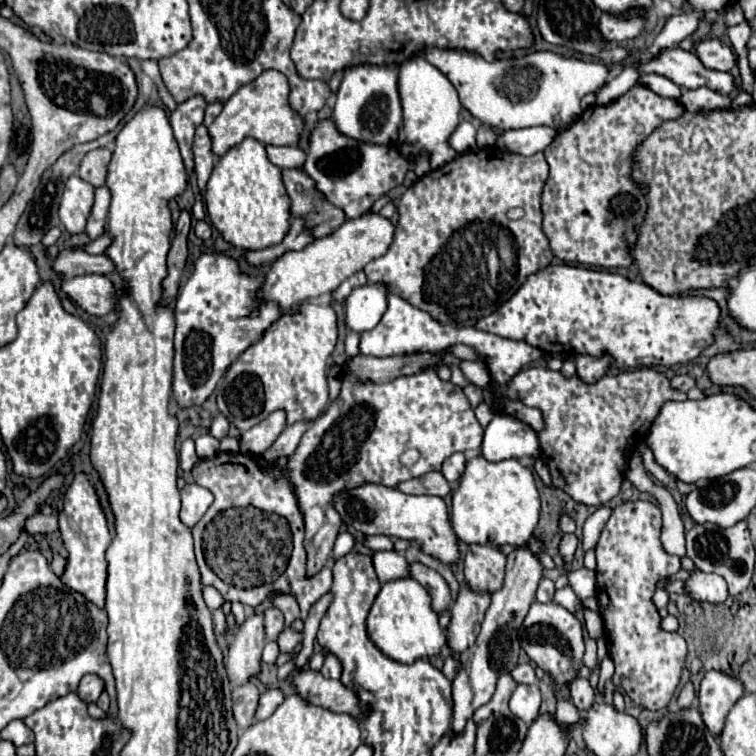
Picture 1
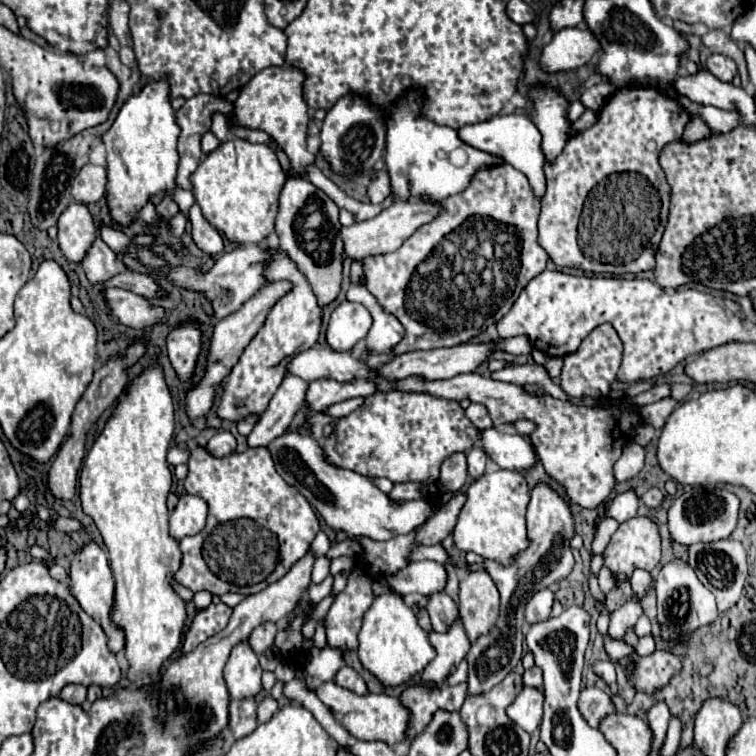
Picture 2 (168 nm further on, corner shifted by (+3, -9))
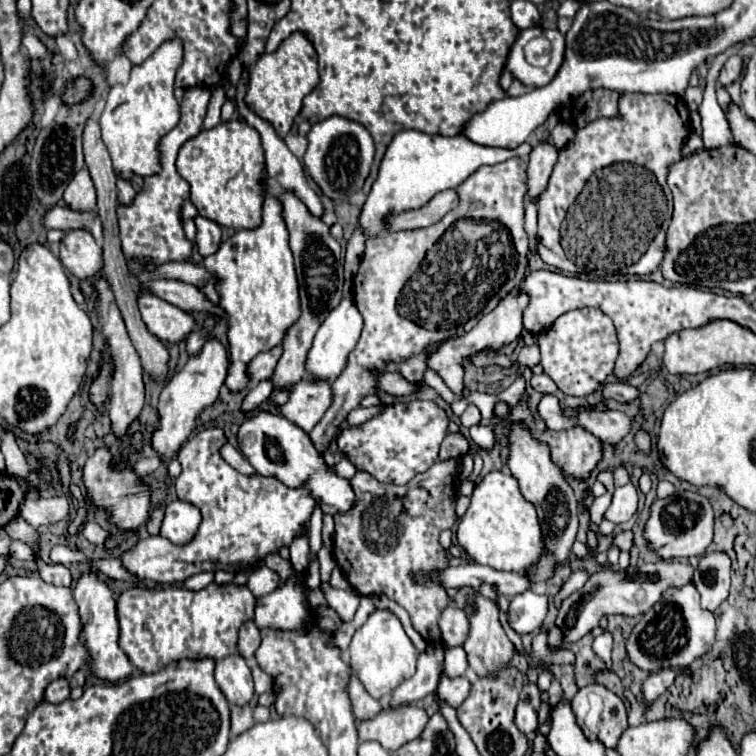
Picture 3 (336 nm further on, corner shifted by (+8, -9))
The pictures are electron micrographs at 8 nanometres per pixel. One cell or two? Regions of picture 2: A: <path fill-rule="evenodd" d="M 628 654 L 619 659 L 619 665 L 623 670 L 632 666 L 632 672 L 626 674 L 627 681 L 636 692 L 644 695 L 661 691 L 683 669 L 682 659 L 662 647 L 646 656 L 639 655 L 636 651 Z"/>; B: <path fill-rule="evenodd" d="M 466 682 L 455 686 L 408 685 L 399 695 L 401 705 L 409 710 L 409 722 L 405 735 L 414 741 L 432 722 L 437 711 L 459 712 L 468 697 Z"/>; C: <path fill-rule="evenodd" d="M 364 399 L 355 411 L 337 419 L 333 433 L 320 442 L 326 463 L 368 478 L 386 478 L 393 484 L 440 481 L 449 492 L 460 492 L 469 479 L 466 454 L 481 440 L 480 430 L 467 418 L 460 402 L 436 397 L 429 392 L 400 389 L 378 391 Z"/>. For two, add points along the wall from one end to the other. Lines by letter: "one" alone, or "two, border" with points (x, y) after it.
A: one
B: one
C: two, border (465, 454), (463, 452), (451, 454), (440, 465), (438, 480)

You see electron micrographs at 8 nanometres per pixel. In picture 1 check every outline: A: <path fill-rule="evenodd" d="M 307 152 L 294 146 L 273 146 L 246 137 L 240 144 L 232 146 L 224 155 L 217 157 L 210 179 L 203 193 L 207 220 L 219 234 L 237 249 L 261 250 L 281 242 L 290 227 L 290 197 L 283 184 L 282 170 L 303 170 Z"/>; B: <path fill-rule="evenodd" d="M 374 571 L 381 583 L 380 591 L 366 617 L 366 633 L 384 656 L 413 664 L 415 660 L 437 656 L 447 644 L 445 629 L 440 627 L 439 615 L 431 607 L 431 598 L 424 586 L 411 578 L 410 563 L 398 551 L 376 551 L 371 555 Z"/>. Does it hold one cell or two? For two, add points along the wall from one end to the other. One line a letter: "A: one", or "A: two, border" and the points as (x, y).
A: two, border (265, 145), (267, 157), (282, 169)
B: two, border (410, 577), (390, 579), (381, 585)

